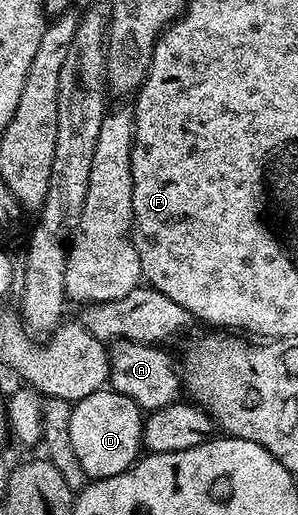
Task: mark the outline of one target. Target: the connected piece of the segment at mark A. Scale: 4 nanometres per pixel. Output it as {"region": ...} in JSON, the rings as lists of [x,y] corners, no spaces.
{"region":[[[127,338],[112,341],[107,351],[111,369],[110,389],[132,398],[144,412],[171,405],[181,394],[181,370],[163,350],[166,349],[146,342],[131,342]]]}

